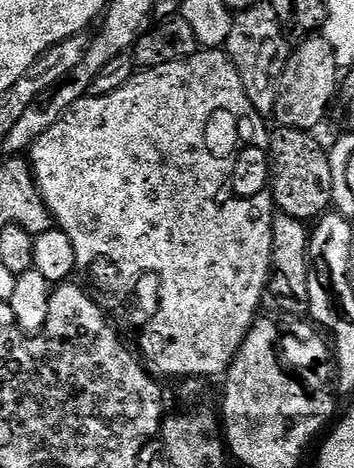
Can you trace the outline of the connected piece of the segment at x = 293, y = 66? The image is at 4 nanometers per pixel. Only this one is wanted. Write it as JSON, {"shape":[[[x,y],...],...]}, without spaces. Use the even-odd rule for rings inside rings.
{"shape":[[[308,36],[300,47],[291,51],[286,68],[282,72],[282,80],[278,88],[278,100],[276,101],[275,121],[280,126],[286,128],[294,128],[295,130],[315,131],[315,126],[323,120],[328,114],[328,105],[332,102],[336,90],[338,94],[338,67],[336,57],[334,56],[334,48],[330,46],[330,40],[326,40],[322,36]]]}

